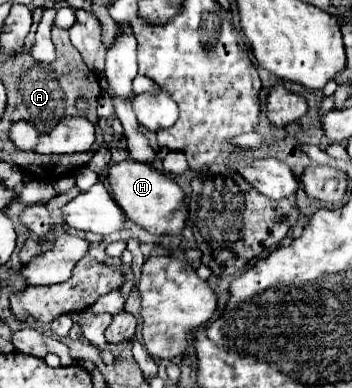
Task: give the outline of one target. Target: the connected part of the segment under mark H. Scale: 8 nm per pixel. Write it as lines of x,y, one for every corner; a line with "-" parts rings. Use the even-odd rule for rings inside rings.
123,160
109,168
109,182
117,204
129,220
133,220
135,224
139,224
155,236
177,236
183,232
187,220
185,192
171,176
149,164

